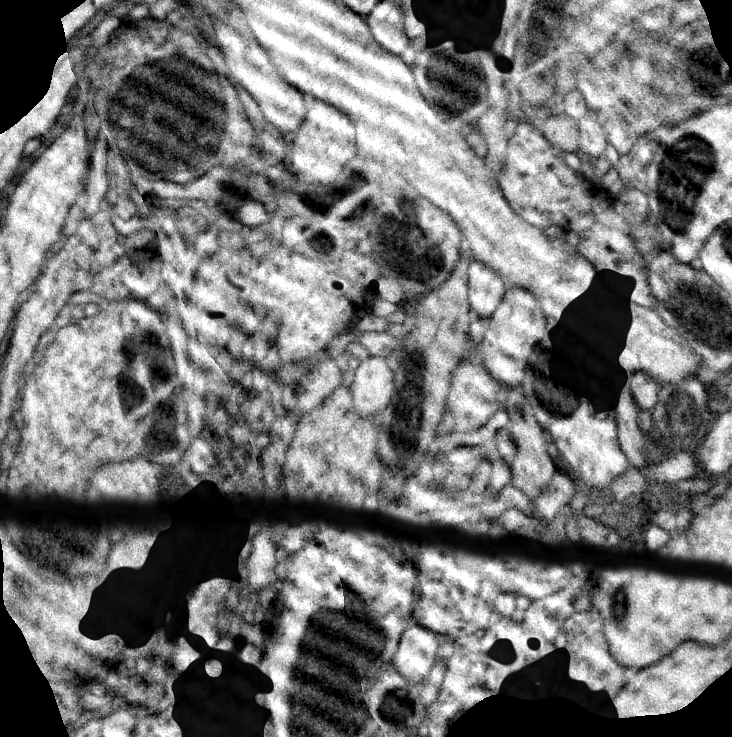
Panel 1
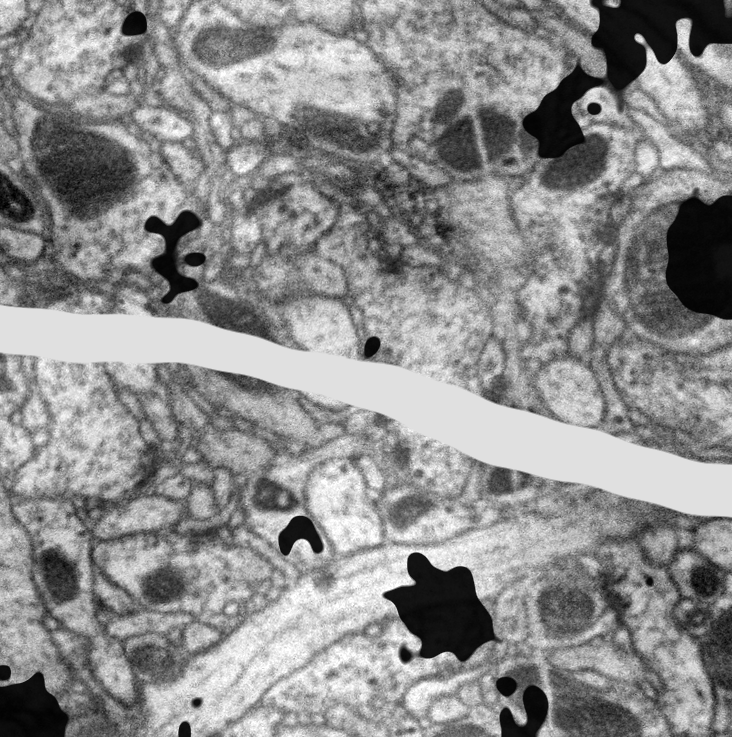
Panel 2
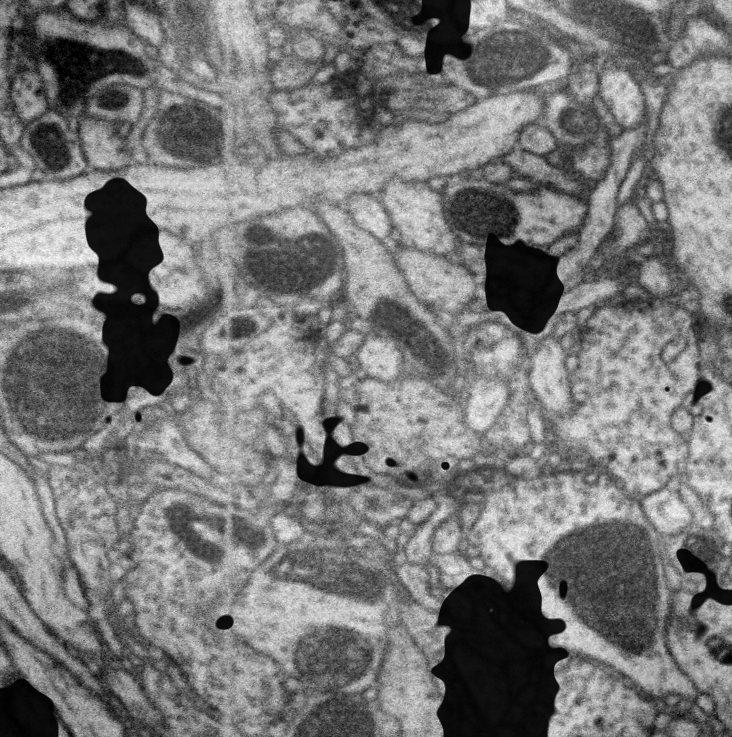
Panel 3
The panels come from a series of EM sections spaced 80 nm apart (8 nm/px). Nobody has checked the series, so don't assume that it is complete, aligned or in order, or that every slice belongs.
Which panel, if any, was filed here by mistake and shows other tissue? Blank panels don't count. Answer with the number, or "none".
none

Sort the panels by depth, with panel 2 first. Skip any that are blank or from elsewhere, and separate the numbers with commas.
2, 1, 3

